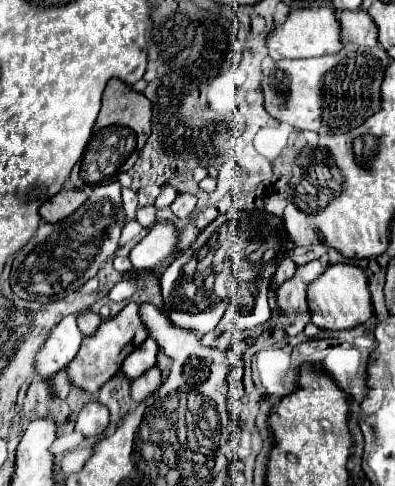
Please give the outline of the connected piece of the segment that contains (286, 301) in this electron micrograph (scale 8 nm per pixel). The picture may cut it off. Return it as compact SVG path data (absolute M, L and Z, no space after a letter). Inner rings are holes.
M311 261L297 269L295 277L287 279L277 289L277 301L281 309L281 325L289 335L303 333L305 325L311 323L311 311L307 307L307 287L327 269L323 261Z

